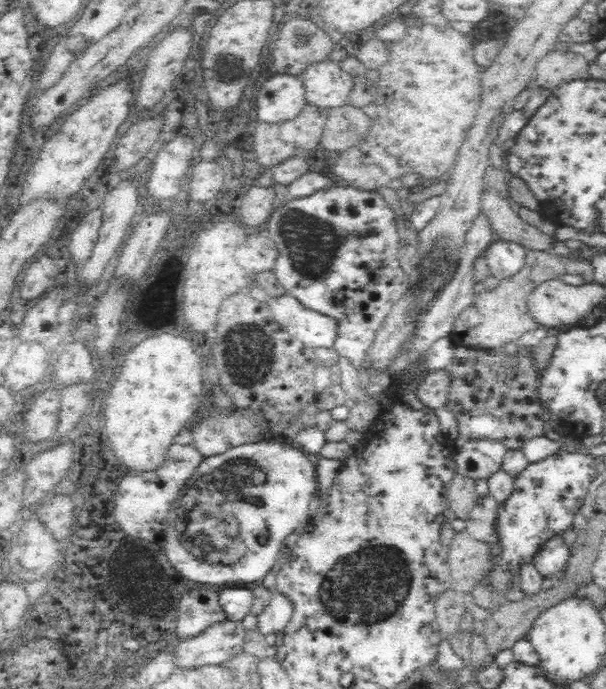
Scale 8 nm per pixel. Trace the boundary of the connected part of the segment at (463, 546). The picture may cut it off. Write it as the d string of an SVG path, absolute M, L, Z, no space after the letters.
M465 530L456 532L450 546L449 589L465 594L480 586L490 570L490 554L493 552L496 548L470 537Z

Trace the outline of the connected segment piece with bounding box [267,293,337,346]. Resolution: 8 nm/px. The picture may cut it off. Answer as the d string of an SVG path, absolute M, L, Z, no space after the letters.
M293 295L269 296L267 304L274 320L294 338L310 338L316 346L332 346L337 336L334 318L298 302Z

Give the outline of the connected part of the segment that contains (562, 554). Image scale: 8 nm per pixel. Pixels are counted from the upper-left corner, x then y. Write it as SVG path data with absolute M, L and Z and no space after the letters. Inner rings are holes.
M561 537L551 539L534 558L533 567L544 578L553 579L566 570L566 564L571 563L570 553Z

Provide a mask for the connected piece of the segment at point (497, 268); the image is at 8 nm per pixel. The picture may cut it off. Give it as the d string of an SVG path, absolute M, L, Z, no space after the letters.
M496 240L485 251L491 274L503 279L518 272L525 263L527 249L515 242Z

